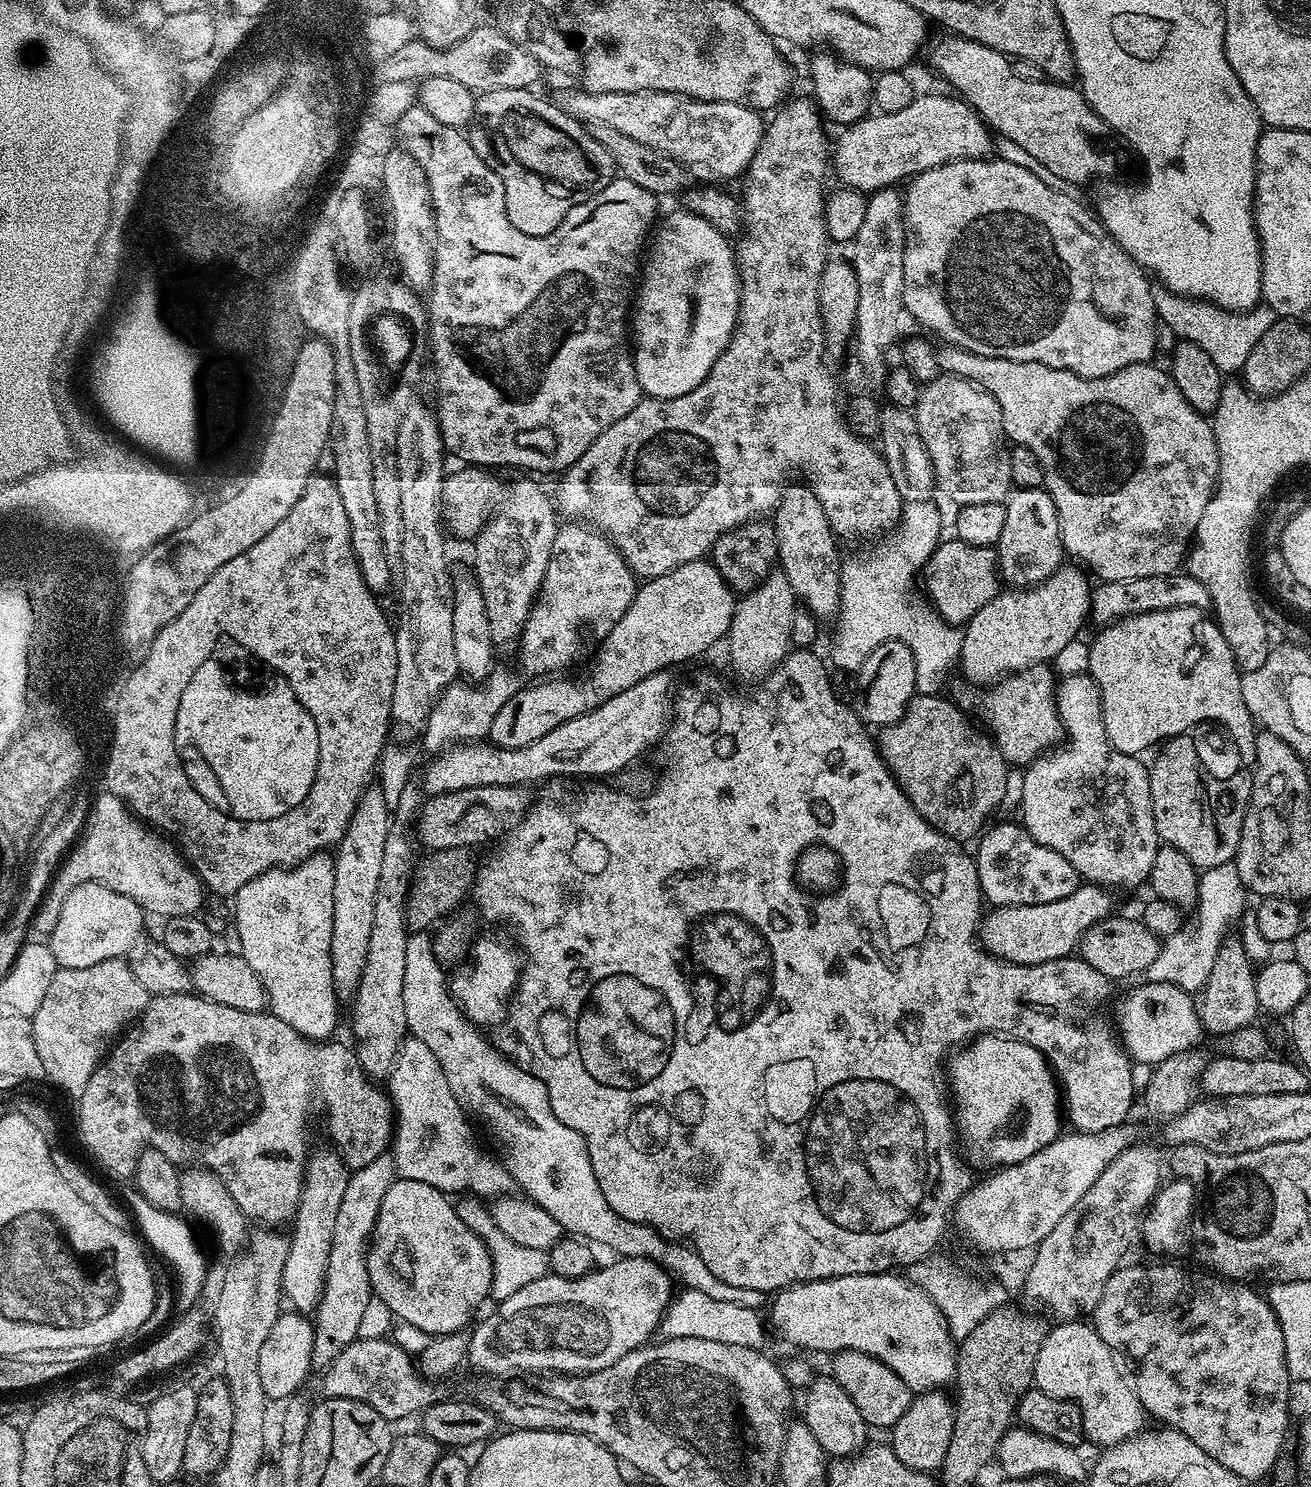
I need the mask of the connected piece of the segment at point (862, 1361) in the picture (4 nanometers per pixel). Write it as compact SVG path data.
M846 1350L835 1353L831 1360L832 1379L838 1382L838 1386L842 1386L842 1390L846 1390L846 1394L850 1394L850 1402L858 1406L858 1414L862 1414L864 1421L873 1429L891 1430L898 1422L898 1418L902 1418L902 1414L906 1414L906 1410L912 1405L914 1394L906 1386L906 1382L902 1382L902 1378L894 1374L890 1366L875 1360L873 1356Z

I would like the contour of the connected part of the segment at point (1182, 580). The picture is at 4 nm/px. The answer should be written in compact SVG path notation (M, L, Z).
M1187 574L1106 580L1093 587L1090 620L1091 623L1096 623L1096 626L1107 626L1126 616L1137 616L1143 612L1170 610L1171 608L1211 609L1212 599L1208 593L1208 587L1198 578Z

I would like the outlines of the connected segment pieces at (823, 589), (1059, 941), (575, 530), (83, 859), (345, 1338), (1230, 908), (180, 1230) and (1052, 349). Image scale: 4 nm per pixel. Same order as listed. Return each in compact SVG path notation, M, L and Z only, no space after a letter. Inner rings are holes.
M799 483L785 487L780 505L774 513L778 564L790 586L794 586L797 601L817 618L832 618L840 610L841 545L828 524L822 502L818 502L807 483Z
M1081 883L1074 894L1066 894L1066 898L1058 898L1058 902L1046 902L1045 904L1019 904L1018 906L996 906L992 913L983 917L978 933L983 945L992 955L1000 960L1009 960L1011 964L1041 964L1051 960L1062 960L1071 957L1079 949L1086 930L1098 922L1107 920L1113 915L1113 893L1098 884Z
M564 522L556 529L556 537L554 538L554 546L552 547L552 553L550 554L550 562L546 566L546 574L544 575L544 581L540 587L540 591L533 603L530 614L528 615L528 621L524 627L524 633L520 636L520 642L518 645L518 653L520 652L520 664L529 672L530 675L536 676L539 672L548 672L544 674L560 674L563 668L568 668L576 659L580 656L580 635L584 632L584 627L589 624L592 628L601 628L601 630L607 630L612 625L618 622L618 618L622 618L622 614L626 614L626 610L630 606L630 602L636 596L636 589L638 587L638 577L633 574L632 567L624 561L623 554L616 549L616 545L604 535L603 532L597 530L595 527L589 526L584 522Z
M107 790L101 792L100 797L97 795L91 801L78 843L56 869L48 891L40 899L40 905L32 916L30 928L33 933L40 935L37 937L52 935L54 925L58 922L58 910L62 910L62 902L66 902L66 894L70 894L74 886L82 886L86 882L110 886L110 890L126 894L126 898L133 900L145 913L152 915L153 912L159 918L194 916L201 911L206 889L183 855L159 831L145 824L114 793Z
M391 1155L374 1158L370 1166L355 1169L346 1182L342 1202L338 1205L338 1218L334 1221L334 1239L330 1241L330 1262L326 1265L326 1282L322 1298L314 1313L314 1354L313 1369L323 1370L358 1339L358 1326L362 1314L374 1297L370 1270L368 1269L368 1250L374 1239L378 1210L382 1210L382 1198L386 1190L398 1179L395 1162Z
M1234 862L1205 869L1201 873L1199 894L1194 906L1196 918L1193 930L1183 928L1178 934L1163 939L1158 957L1154 958L1154 961L1142 974L1143 981L1178 985L1179 988L1193 994L1201 991L1213 972L1218 950L1227 939L1230 926L1244 910L1246 898L1248 898L1248 892L1238 875Z
M130 1190L129 1192L126 1200L131 1208L129 1208L129 1211L139 1235L146 1244L148 1242L147 1247L150 1250L152 1248L170 1264L177 1277L177 1294L174 1298L177 1313L183 1314L193 1311L197 1307L195 1301L201 1296L208 1278L208 1262L196 1242L191 1228L193 1225L185 1217L177 1213L158 1210L140 1192L135 1190Z
M999 158L983 160L955 160L942 166L934 166L907 181L908 192L904 198L904 310L920 324L925 324L932 331L942 336L949 345L970 350L974 354L1006 358L1018 362L1042 362L1058 370L1070 370L1086 378L1102 378L1122 370L1126 366L1143 364L1153 359L1156 352L1156 326L1158 317L1152 297L1153 281L1146 275L1135 260L1122 251L1116 240L1104 228L1091 211L1088 212L1075 200L1075 195L1068 195L1046 186L1024 166Z

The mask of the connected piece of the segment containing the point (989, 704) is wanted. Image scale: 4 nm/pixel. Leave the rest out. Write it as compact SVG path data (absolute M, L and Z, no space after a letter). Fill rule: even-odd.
M1047 663L1023 668L980 691L972 686L965 687L963 703L972 704L971 711L984 719L983 727L994 737L1009 765L1027 766L1065 739L1064 724L1056 705L1058 676L1048 668L1051 667Z

